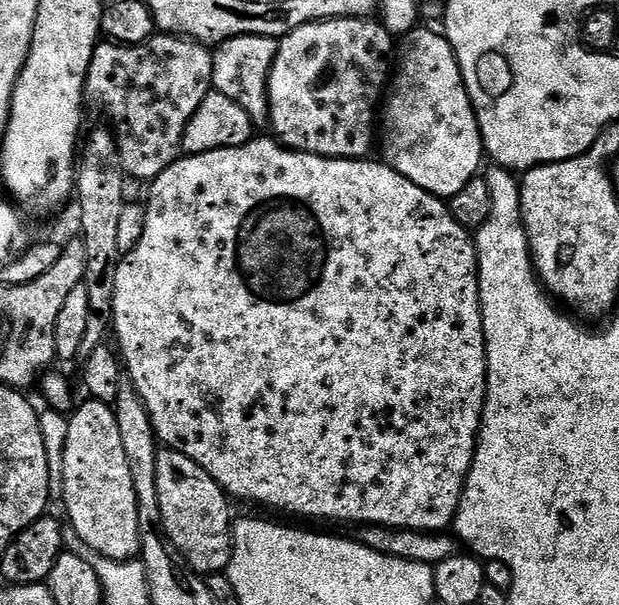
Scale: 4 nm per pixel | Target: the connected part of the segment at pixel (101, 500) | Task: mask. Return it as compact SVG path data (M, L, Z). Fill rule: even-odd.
M94 399L84 402L69 417L68 438L65 439L64 447L64 497L61 505L67 508L66 520L70 529L77 531L77 535L81 535L81 539L85 539L93 551L105 555L105 559L133 561L140 556L137 491L133 487L133 475L129 475L129 459L125 455L125 447L121 447L121 427L117 427L112 406Z

